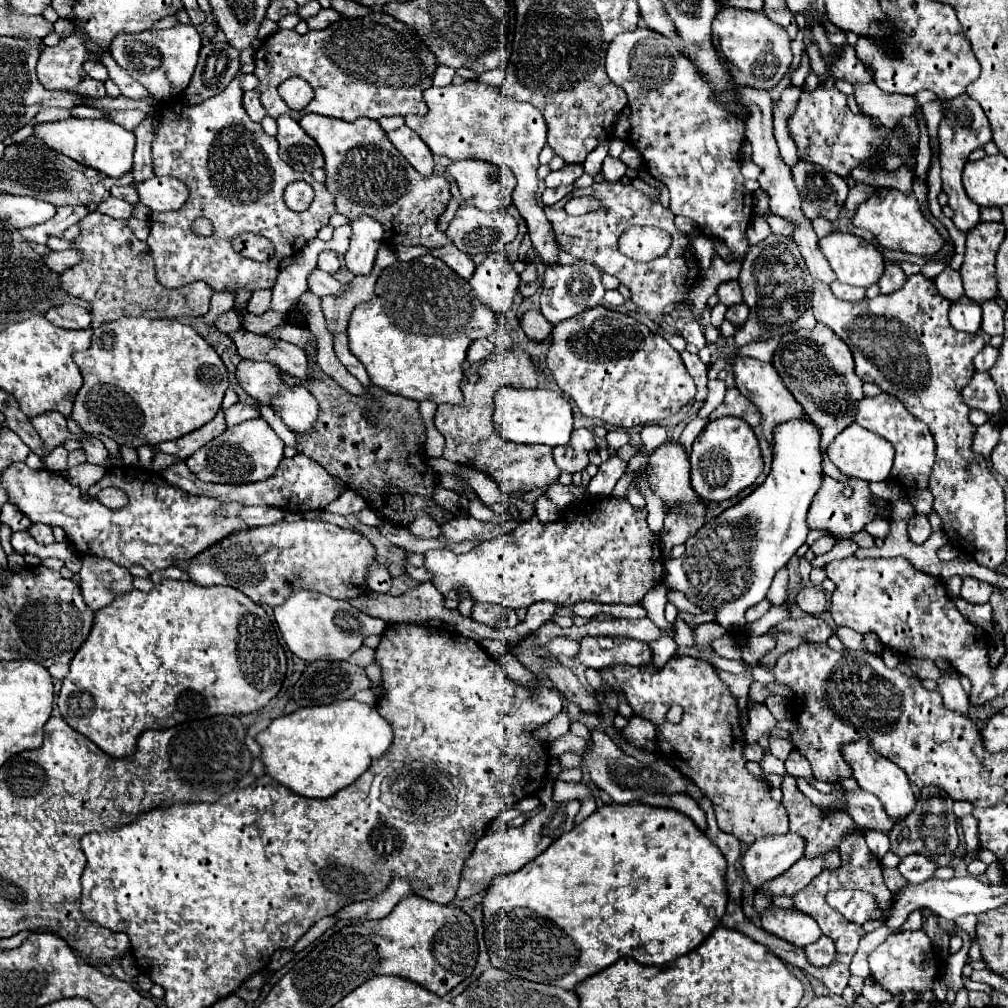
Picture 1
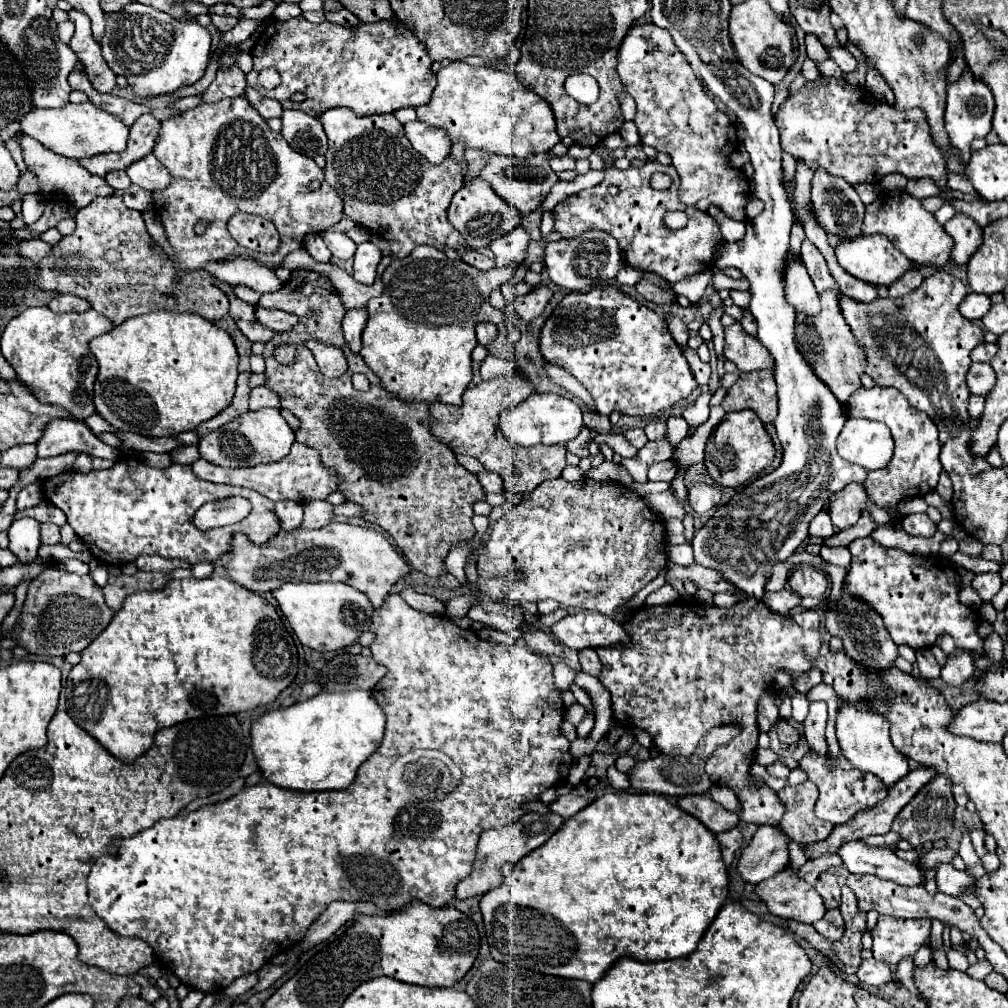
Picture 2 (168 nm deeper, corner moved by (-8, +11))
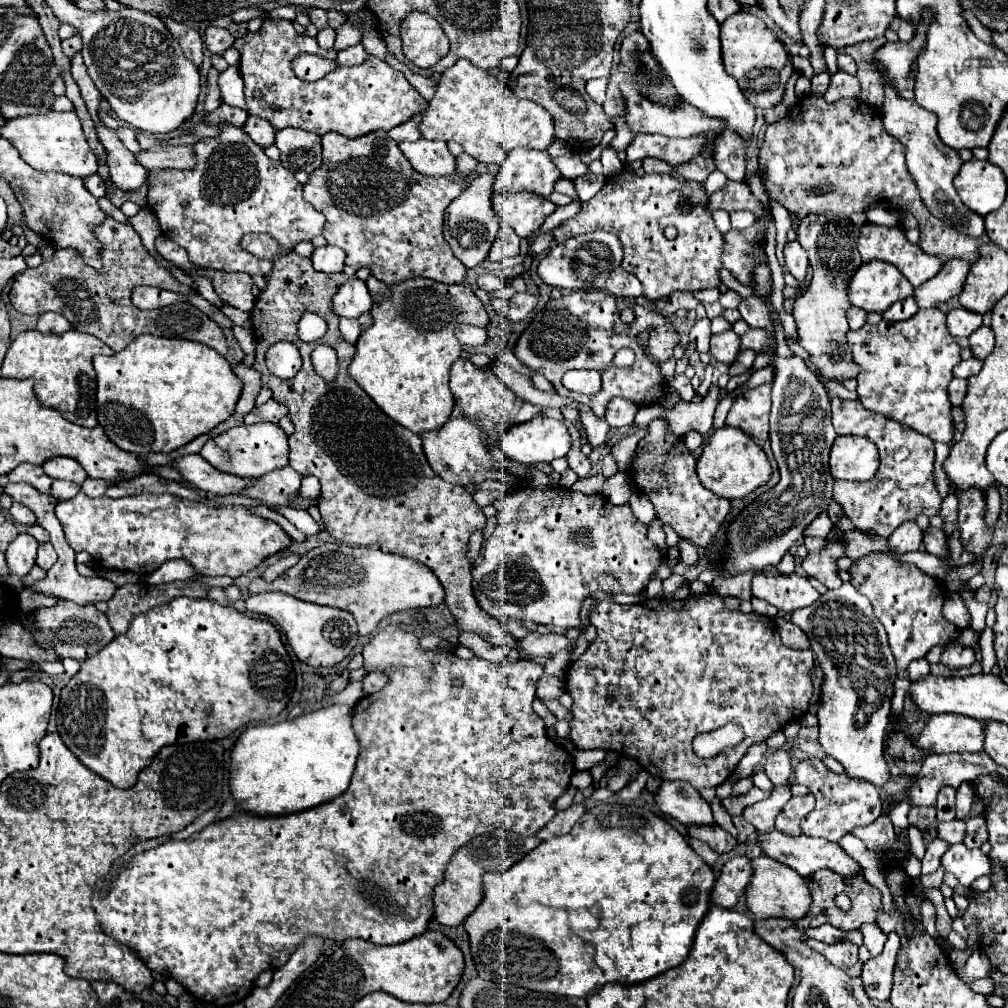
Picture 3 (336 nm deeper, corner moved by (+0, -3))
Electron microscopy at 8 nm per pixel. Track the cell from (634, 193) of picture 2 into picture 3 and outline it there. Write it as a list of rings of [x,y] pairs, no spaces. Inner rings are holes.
[[[622,170],[610,176],[592,200],[582,204],[578,216],[554,228],[554,240],[566,242],[572,236],[594,230],[606,230],[620,238],[624,246],[622,268],[642,282],[648,302],[658,302],[678,290],[696,292],[720,286],[718,270],[722,268],[720,258],[724,240],[714,226],[708,210],[708,192],[702,182],[680,182],[670,174],[634,174],[632,170]],[[690,188],[700,188],[700,204],[690,212],[682,212],[678,206],[690,196]],[[666,226],[678,228],[676,240],[664,236]]]

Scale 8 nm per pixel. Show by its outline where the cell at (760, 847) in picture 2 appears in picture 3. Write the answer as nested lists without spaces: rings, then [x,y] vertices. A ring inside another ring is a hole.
[[[736,856],[728,860],[720,870],[714,888],[710,890],[710,902],[722,908],[732,908],[744,894],[744,888],[750,882],[750,874],[752,868],[748,856]]]

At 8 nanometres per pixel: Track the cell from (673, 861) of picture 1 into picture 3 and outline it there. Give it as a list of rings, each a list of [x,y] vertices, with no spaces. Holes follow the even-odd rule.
[[[606,802],[596,804],[590,808],[566,836],[550,838],[540,842],[532,854],[526,854],[520,862],[516,862],[506,872],[488,872],[484,874],[484,898],[474,910],[472,916],[464,920],[464,930],[470,938],[470,950],[474,956],[474,964],[480,978],[488,978],[492,982],[500,984],[512,984],[512,986],[524,986],[528,990],[536,992],[548,992],[548,994],[564,994],[564,996],[582,996],[588,998],[596,994],[604,984],[618,982],[618,984],[638,984],[646,982],[670,968],[680,966],[692,946],[694,932],[698,924],[702,922],[704,914],[710,908],[710,890],[716,880],[712,868],[690,848],[688,840],[666,820],[656,816],[654,812],[634,806],[634,804],[618,804],[618,802]]]

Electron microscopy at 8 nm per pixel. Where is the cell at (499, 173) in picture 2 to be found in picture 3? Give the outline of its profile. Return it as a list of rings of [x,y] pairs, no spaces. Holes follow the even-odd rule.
[[[492,192],[492,202],[496,214],[508,222],[518,238],[530,238],[540,230],[544,220],[556,210],[556,206],[536,194],[498,194]]]

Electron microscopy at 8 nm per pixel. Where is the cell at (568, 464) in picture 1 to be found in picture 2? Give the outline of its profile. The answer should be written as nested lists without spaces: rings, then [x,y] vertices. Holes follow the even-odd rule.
[[[584,426],[580,430],[580,434],[566,444],[566,450],[572,452],[572,454],[576,454],[576,456],[580,456],[580,458],[584,458],[584,456],[590,456],[588,454],[588,444],[590,444],[590,428]]]

